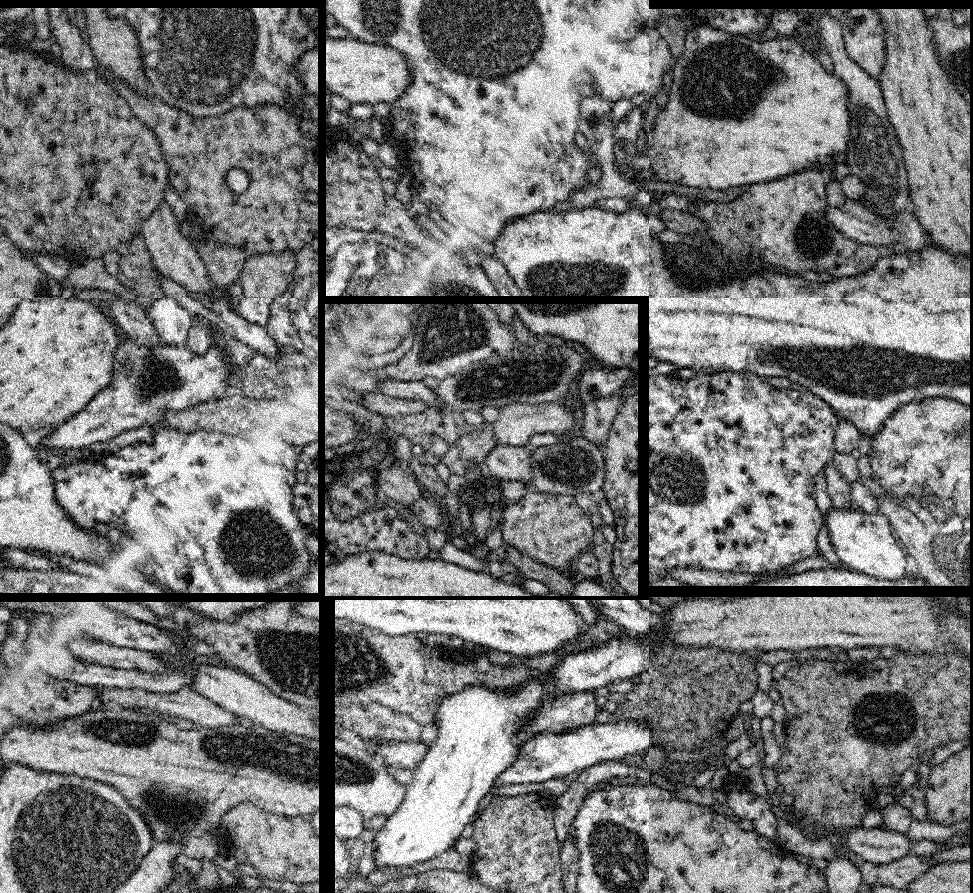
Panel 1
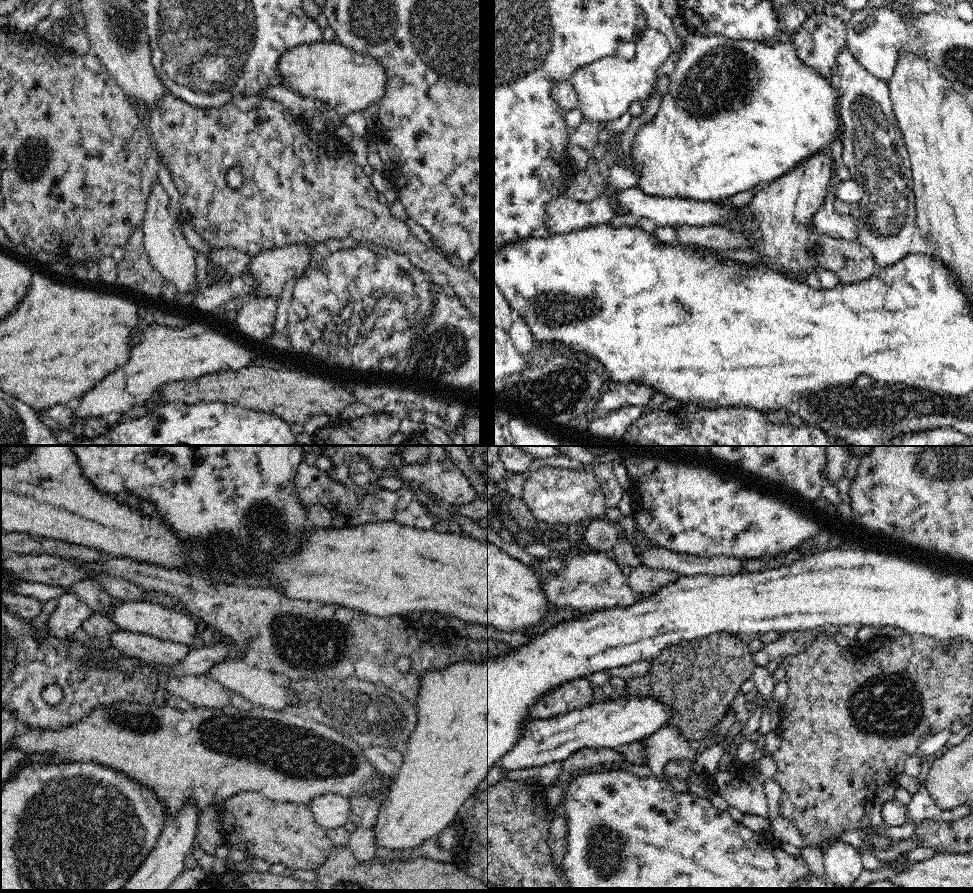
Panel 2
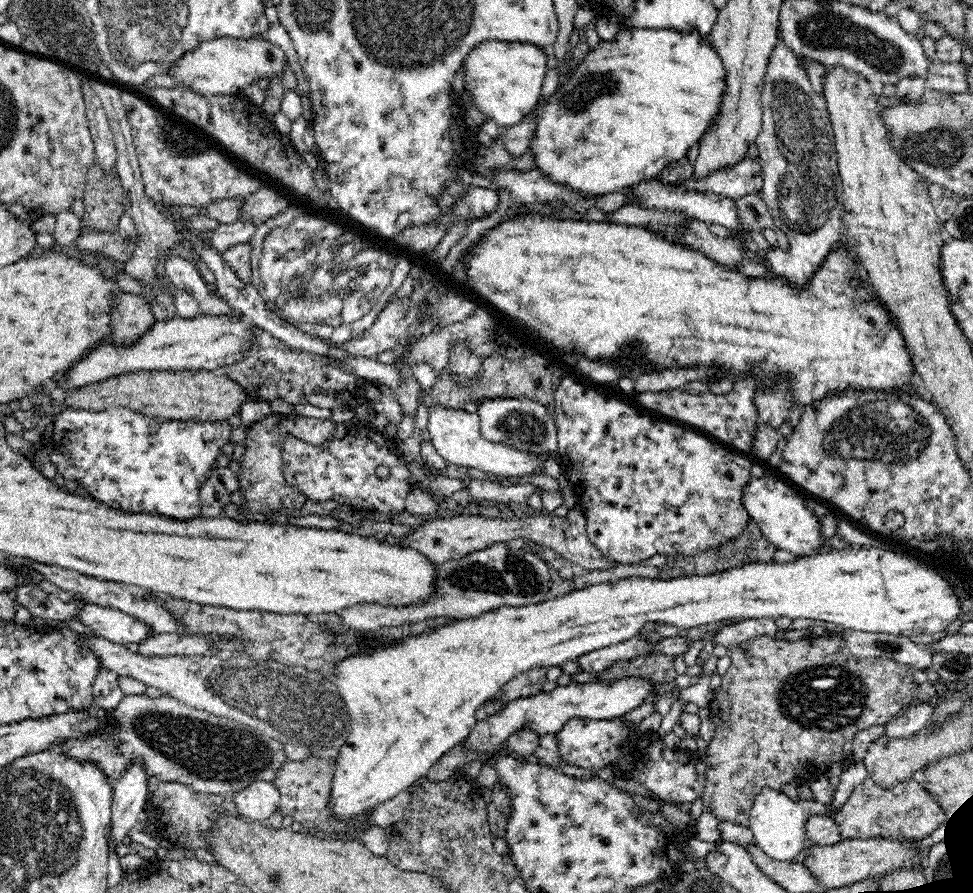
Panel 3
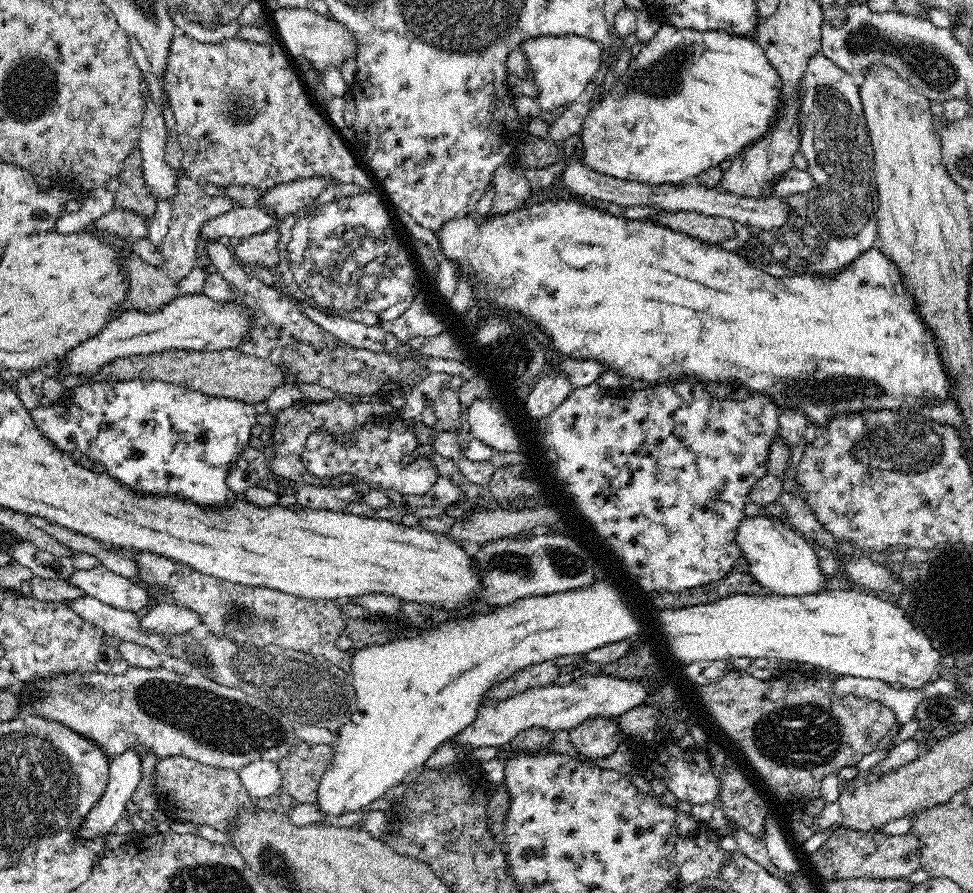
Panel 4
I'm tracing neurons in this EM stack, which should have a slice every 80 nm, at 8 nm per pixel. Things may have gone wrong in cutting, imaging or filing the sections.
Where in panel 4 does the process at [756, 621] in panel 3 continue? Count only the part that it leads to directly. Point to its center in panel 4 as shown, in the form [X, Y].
[700, 674]

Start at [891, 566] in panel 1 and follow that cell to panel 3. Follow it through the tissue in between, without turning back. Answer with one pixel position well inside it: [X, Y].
[781, 509]

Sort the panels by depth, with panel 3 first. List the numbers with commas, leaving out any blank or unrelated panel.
3, 4, 2, 1

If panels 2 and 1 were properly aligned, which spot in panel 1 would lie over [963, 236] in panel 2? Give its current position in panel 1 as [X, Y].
[959, 231]

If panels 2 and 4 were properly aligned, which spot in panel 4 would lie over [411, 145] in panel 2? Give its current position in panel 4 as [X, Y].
[390, 111]

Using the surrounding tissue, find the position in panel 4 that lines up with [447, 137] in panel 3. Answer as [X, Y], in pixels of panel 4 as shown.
[487, 119]

